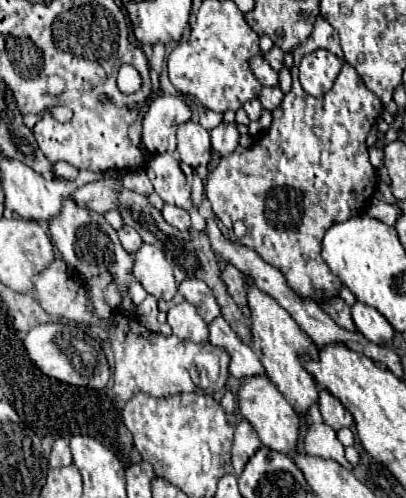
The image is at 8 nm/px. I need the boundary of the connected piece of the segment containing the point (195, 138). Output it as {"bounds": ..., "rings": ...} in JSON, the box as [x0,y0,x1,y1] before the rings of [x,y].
{"bounds":[177,120,211,168],"rings":[[[193,120],[185,122],[177,130],[177,152],[181,156],[181,162],[185,162],[191,168],[207,166],[211,160],[209,132]]]}

